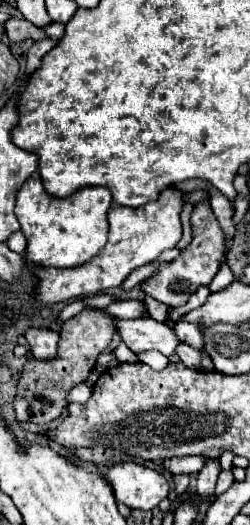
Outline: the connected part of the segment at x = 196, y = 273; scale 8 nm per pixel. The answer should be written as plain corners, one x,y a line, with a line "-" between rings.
199,202
195,204
195,210
191,214
191,222
193,222
193,240
191,244
181,252
179,258
175,258
173,262
169,264
163,264
161,270
157,274
153,274
149,280
141,282
141,290
163,302
165,306
169,308
177,308
177,306
183,306
189,296
203,284
211,284
211,280
215,278
217,270
219,270
219,264
221,264
221,258
223,254
227,252
227,246
225,246
225,236
213,216
213,210
209,206
209,202

